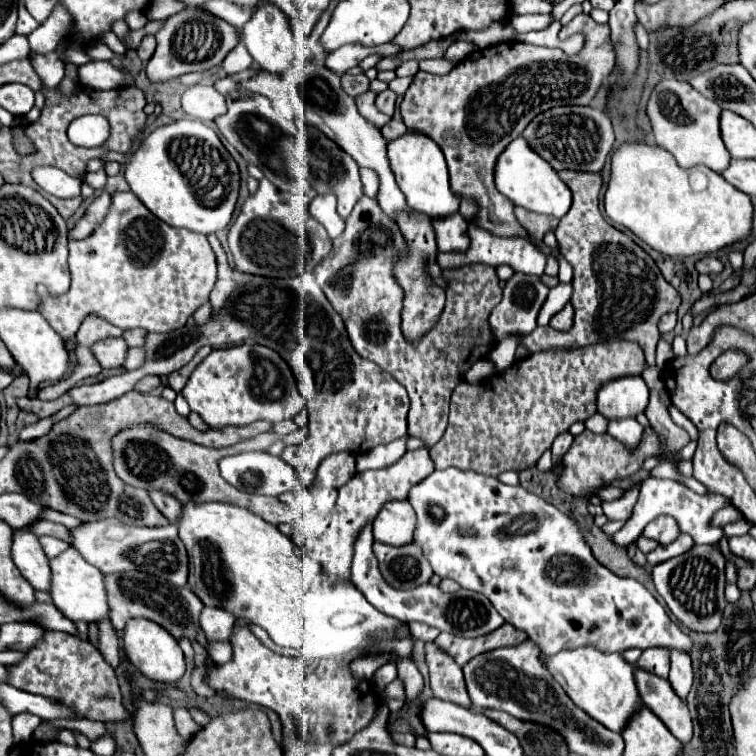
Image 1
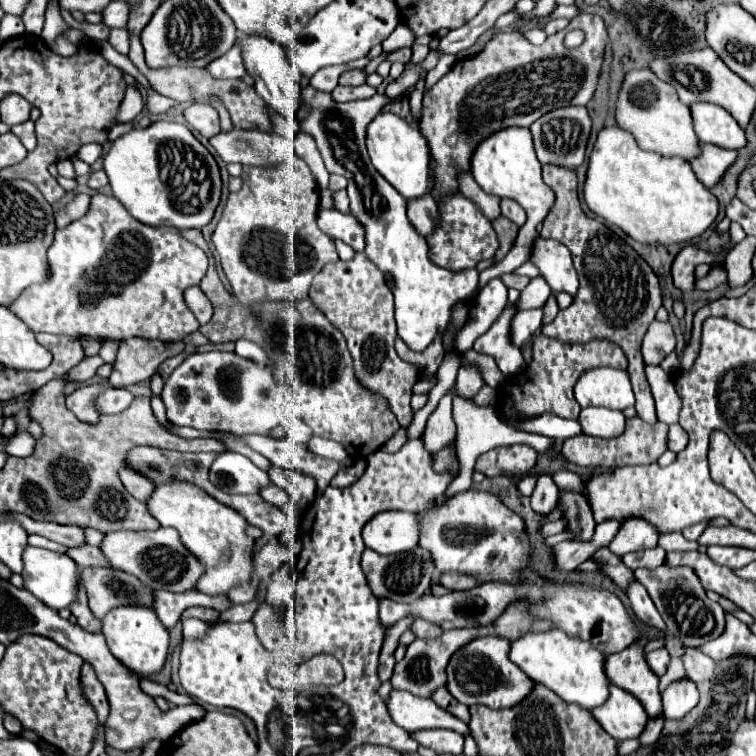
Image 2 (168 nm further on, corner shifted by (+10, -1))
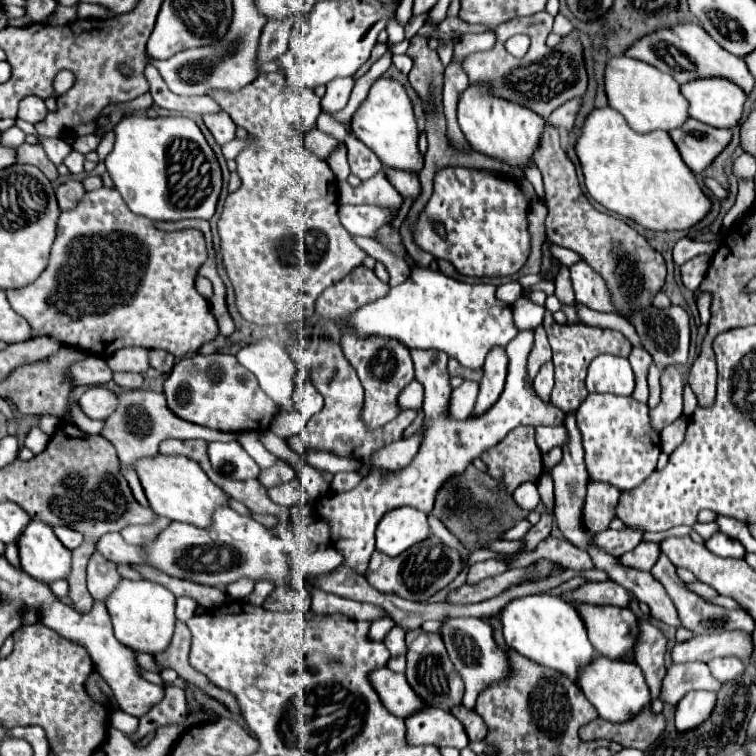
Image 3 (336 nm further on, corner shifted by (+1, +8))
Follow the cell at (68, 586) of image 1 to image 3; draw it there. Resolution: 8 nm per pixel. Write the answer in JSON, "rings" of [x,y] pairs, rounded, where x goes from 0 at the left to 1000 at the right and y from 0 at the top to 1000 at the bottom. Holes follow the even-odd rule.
{"rings":[[[40,689],[26,710],[24,726],[29,753],[40,763],[56,771],[90,766],[95,755],[95,729],[87,726],[77,710],[71,710],[66,694],[56,689]]]}

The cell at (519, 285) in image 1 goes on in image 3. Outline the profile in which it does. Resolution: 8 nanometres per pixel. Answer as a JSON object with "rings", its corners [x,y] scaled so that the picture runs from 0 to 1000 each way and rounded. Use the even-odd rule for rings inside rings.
{"rings":[[[653,459],[648,470],[643,470],[640,480],[640,499],[635,504],[635,520],[632,530],[627,538],[627,549],[640,546],[646,538],[651,538],[669,507],[669,493],[672,493],[672,475],[669,475],[669,462],[667,459]]]}

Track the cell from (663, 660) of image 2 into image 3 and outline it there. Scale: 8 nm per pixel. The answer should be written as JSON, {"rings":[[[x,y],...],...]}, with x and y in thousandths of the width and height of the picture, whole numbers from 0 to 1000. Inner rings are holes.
{"rings":[[[958,835],[947,840],[921,840],[913,848],[894,851],[886,861],[892,877],[937,874],[944,869],[971,866],[989,877],[997,864],[997,845],[989,835]]]}

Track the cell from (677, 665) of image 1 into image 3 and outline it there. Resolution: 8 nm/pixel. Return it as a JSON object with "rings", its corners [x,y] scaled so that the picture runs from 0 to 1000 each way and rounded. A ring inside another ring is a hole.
{"rings":[[[939,914],[907,917],[894,933],[894,962],[897,962],[897,967],[923,962],[923,956],[929,956],[939,946],[944,927],[947,927],[947,917],[939,917]]]}

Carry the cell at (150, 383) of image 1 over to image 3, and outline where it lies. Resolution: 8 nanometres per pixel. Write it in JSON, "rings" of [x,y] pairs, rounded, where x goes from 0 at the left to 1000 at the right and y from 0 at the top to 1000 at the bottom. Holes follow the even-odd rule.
{"rings":[[[140,509],[116,512],[116,517],[106,525],[108,544],[119,554],[143,554],[156,533],[156,520],[143,515]]]}

